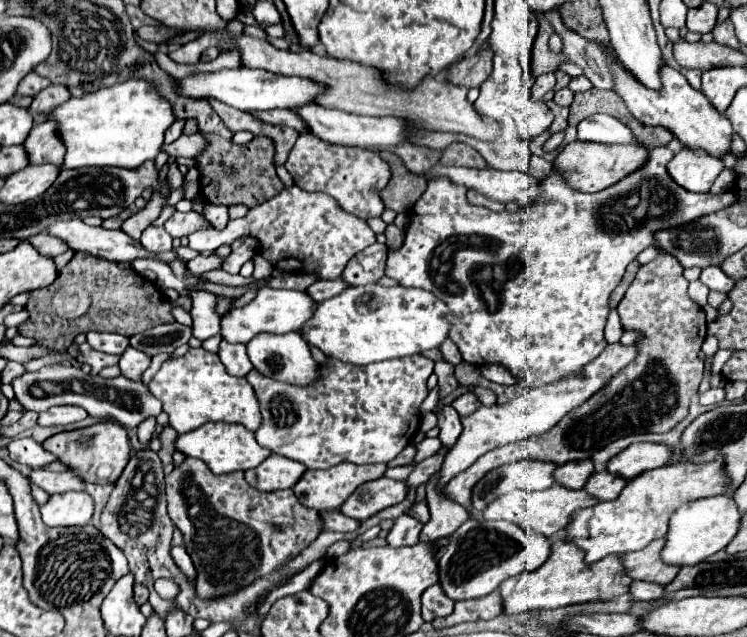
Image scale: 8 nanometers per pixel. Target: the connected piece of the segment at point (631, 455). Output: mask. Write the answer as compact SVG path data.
M633 443L621 455L615 455L609 461L607 471L613 475L621 475L625 479L633 479L643 471L651 471L669 463L673 449L661 443Z

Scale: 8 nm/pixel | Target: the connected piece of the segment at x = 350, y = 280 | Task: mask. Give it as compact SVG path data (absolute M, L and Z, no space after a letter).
M375 243L375 245L371 245L369 249L363 249L361 253L357 253L351 261L349 261L349 265L345 267L345 271L343 271L343 275L341 275L341 279L347 283L347 285L367 285L367 283L377 283L379 279L375 279L375 277L381 277L383 275L383 261L381 261L381 265L379 267L375 267L373 269L373 273L369 275L367 271L365 271L365 267L361 265L361 261L367 257L367 255L371 255L371 253L383 253L383 259L387 257L387 247L385 245L379 245L379 243Z

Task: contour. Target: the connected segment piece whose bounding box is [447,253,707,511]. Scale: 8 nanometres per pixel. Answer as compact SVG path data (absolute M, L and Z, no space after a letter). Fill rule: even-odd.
M657 255L651 263L643 265L625 297L621 299L617 313L625 331L639 331L641 339L637 345L637 361L629 363L601 393L595 393L585 405L567 413L549 433L541 437L529 437L491 449L477 459L465 473L453 477L447 485L449 497L471 511L471 489L485 477L487 471L521 459L553 461L563 465L567 461L589 459L605 445L637 433L665 433L687 417L691 397L697 393L703 377L703 361L697 357L701 343L707 335L707 321L703 309L693 303L687 295L689 281L683 277L683 267L673 255Z

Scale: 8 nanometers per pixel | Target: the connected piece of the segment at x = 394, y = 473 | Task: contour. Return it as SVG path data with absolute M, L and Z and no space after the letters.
M405 465L405 467L393 467L393 469L387 469L385 471L385 477L391 477L391 479L399 479L399 481L405 481L407 475L415 469L415 465Z

